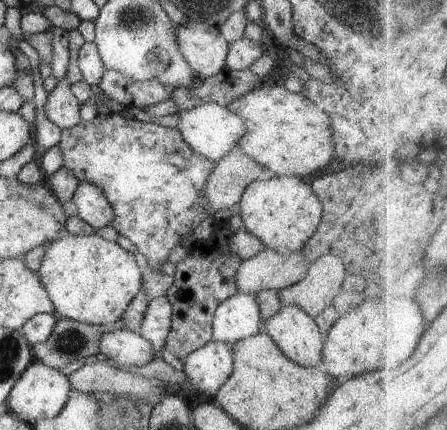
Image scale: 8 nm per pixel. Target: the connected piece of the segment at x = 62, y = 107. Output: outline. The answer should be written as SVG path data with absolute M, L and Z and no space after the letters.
M66 77L60 79L57 86L48 94L44 108L45 116L48 116L55 126L62 129L71 128L82 120L79 117L81 104L73 95Z

